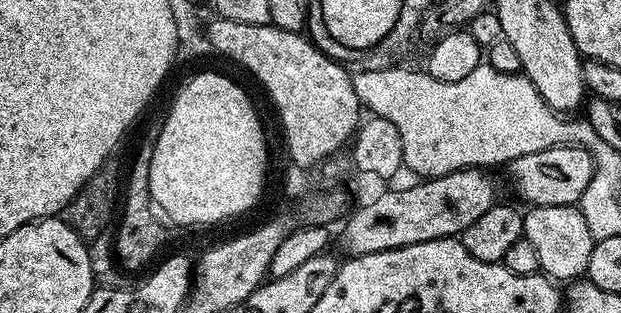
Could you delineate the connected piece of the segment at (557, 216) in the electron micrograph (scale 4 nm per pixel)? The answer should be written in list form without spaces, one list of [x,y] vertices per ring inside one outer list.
[[[546,205],[545,207],[529,206],[523,212],[523,238],[534,245],[538,253],[540,271],[553,281],[568,279],[576,281],[588,270],[590,253],[594,242],[590,233],[590,225],[586,225],[586,217],[579,206]]]

